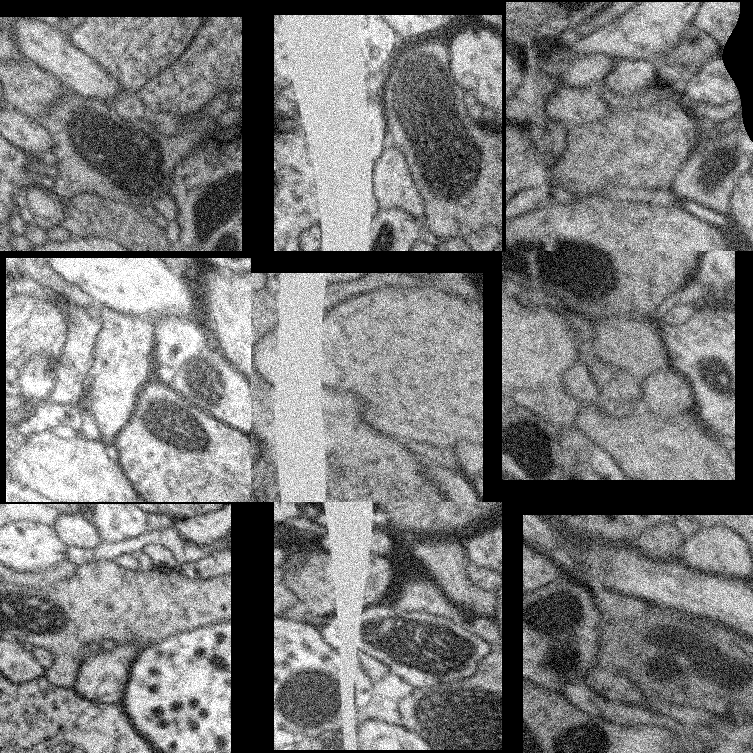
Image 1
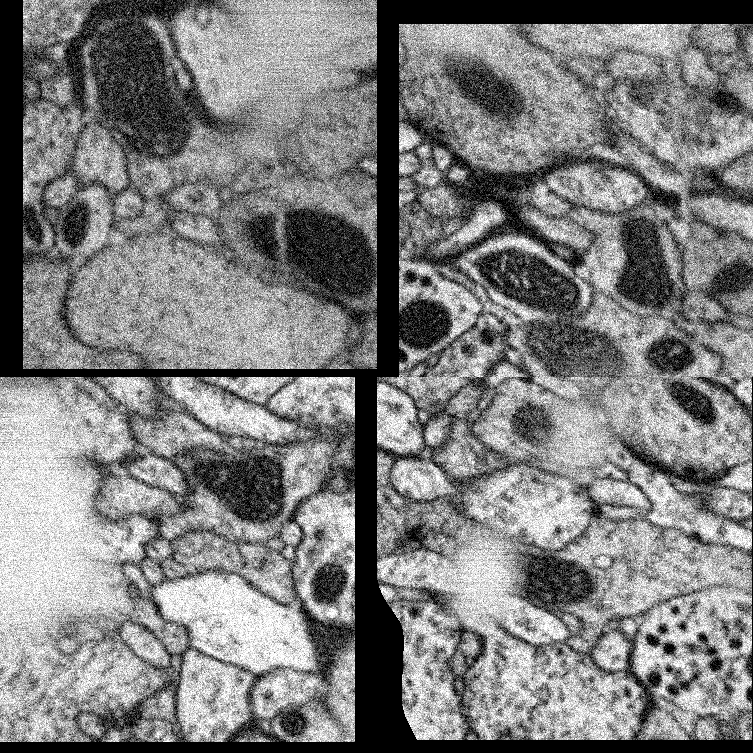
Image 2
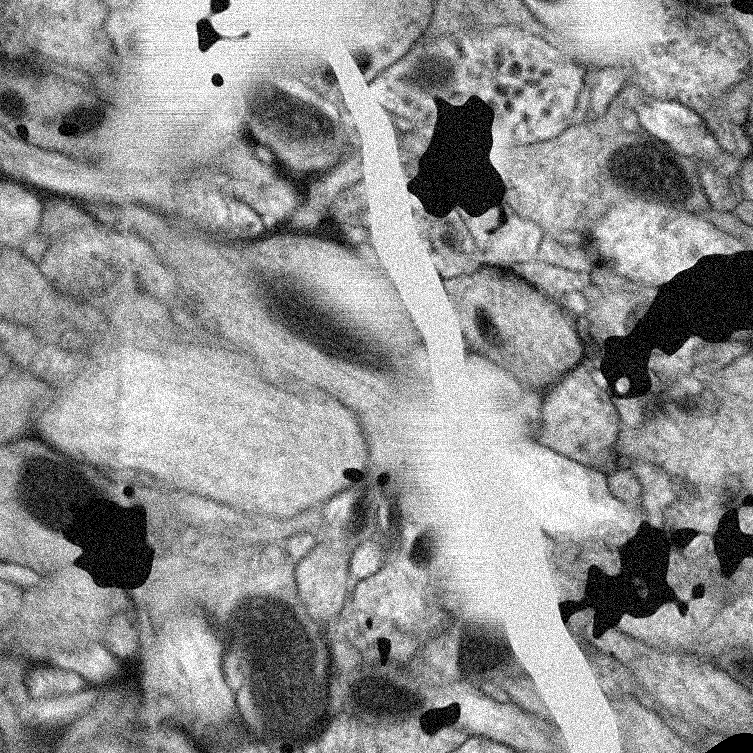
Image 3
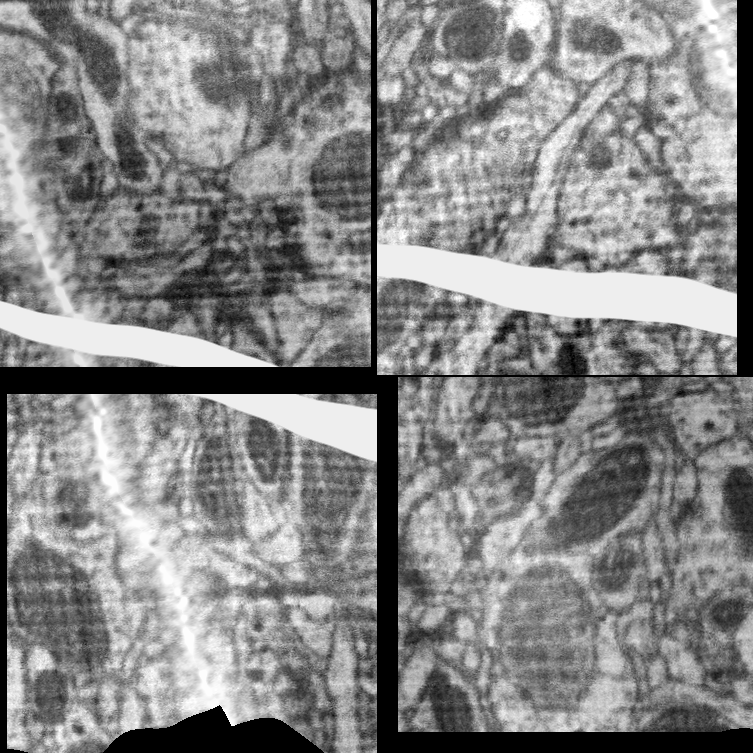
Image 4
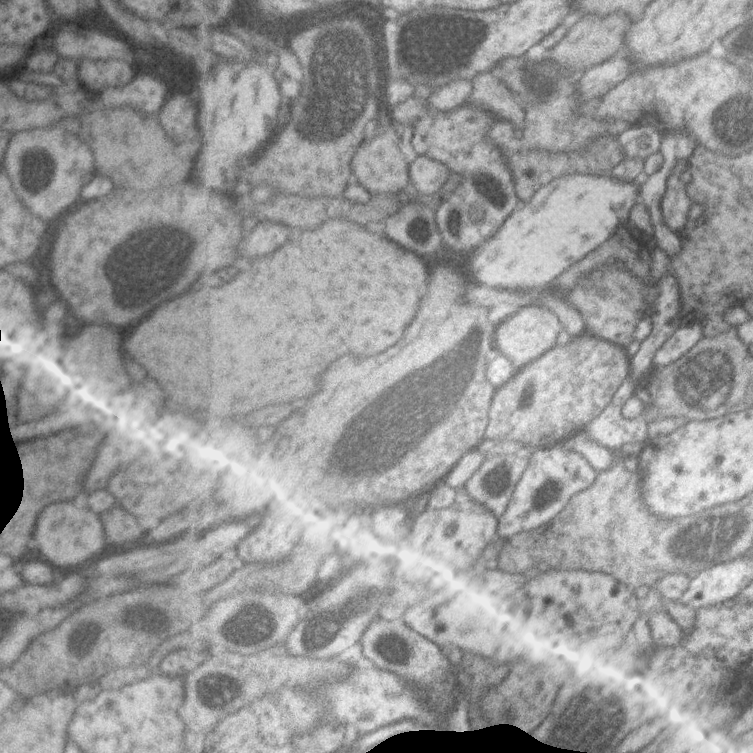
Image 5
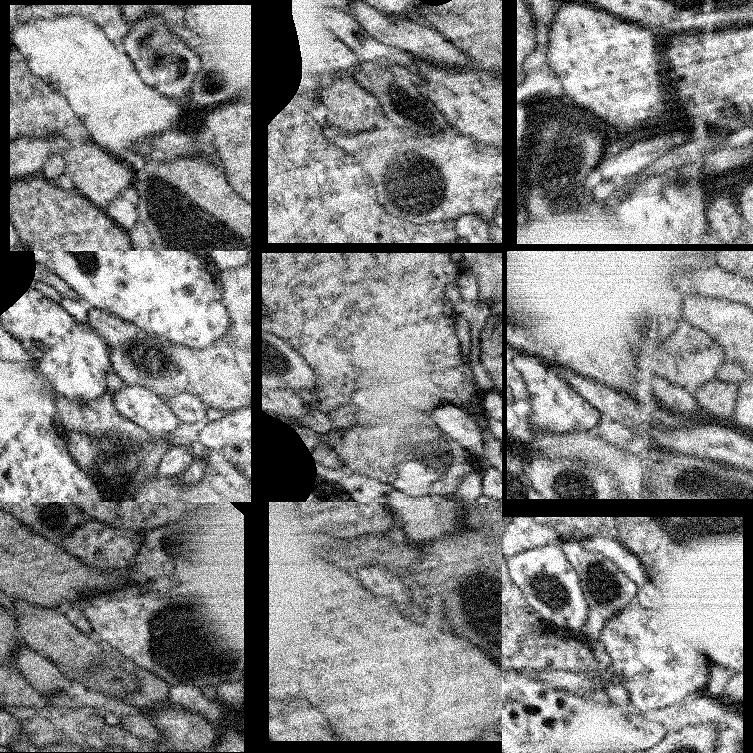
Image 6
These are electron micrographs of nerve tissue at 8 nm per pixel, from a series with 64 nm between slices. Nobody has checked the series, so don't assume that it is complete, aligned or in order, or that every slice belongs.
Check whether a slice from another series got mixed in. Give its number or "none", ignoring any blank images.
4

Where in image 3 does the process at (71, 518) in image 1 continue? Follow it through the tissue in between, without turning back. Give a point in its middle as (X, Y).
(551, 251)

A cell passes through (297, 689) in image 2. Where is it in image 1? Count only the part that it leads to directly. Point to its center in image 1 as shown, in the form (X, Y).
(175, 341)

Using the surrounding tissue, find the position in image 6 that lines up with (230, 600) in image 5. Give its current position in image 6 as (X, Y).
(604, 459)

